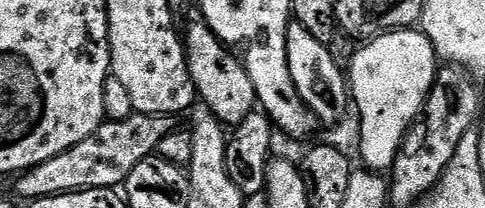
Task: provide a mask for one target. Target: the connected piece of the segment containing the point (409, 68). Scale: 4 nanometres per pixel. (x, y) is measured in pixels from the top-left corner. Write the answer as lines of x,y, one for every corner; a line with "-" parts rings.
416,28
391,30
357,49
350,71
350,98
360,113
360,154
367,169
391,171
404,135
420,117
436,82
436,62
438,55
431,40

